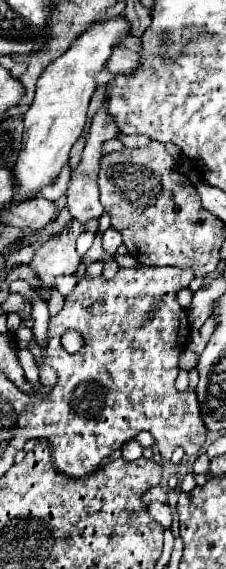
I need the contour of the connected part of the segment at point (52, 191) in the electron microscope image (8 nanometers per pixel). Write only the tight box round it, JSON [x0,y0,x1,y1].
[41,161,70,199]

